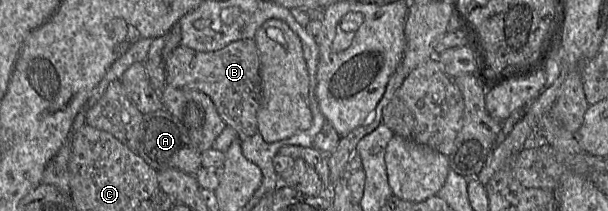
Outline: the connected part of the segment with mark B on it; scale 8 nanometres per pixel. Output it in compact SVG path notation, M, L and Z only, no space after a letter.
M254 39L237 40L220 50L209 52L197 51L180 44L168 57L165 71L166 84L198 89L210 97L226 126L236 131L237 139L247 139L258 132L261 79L259 53Z

